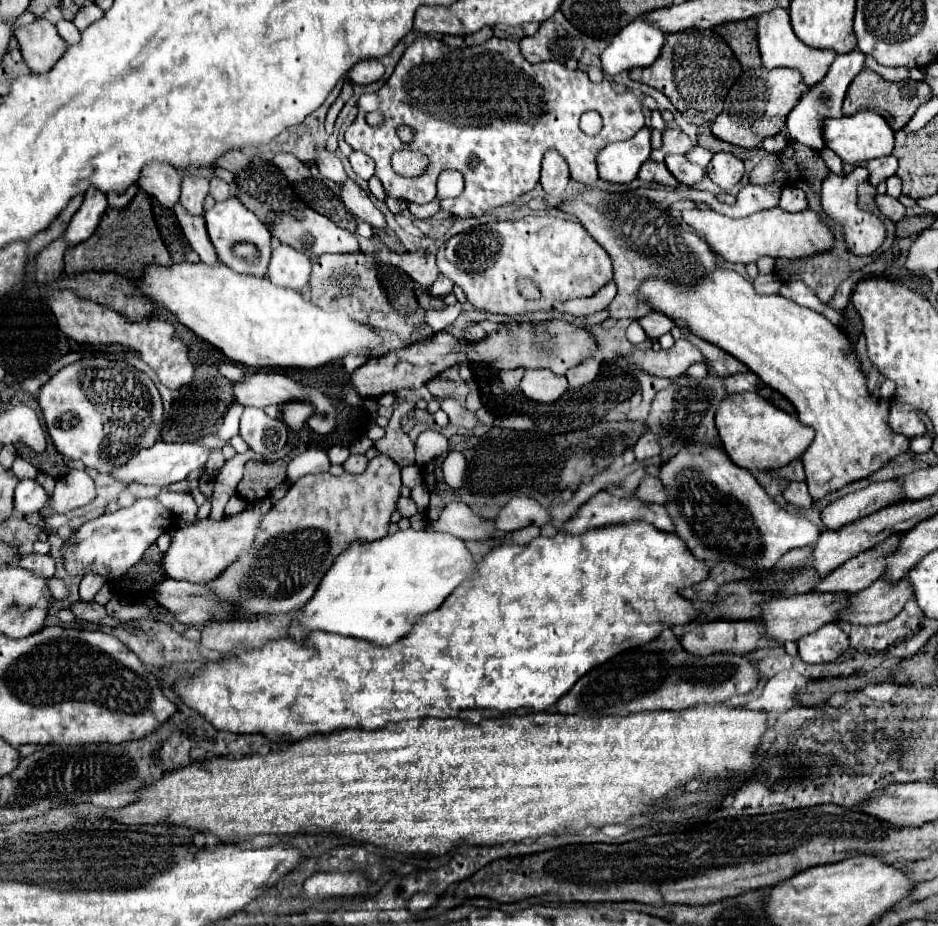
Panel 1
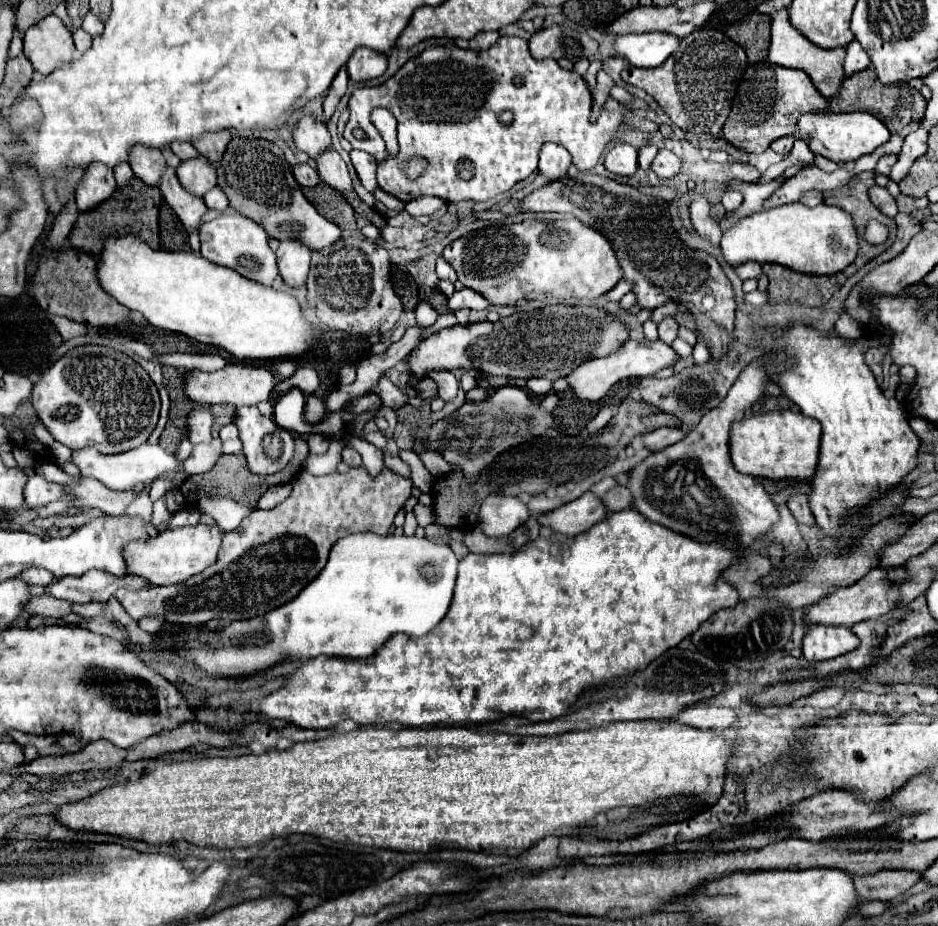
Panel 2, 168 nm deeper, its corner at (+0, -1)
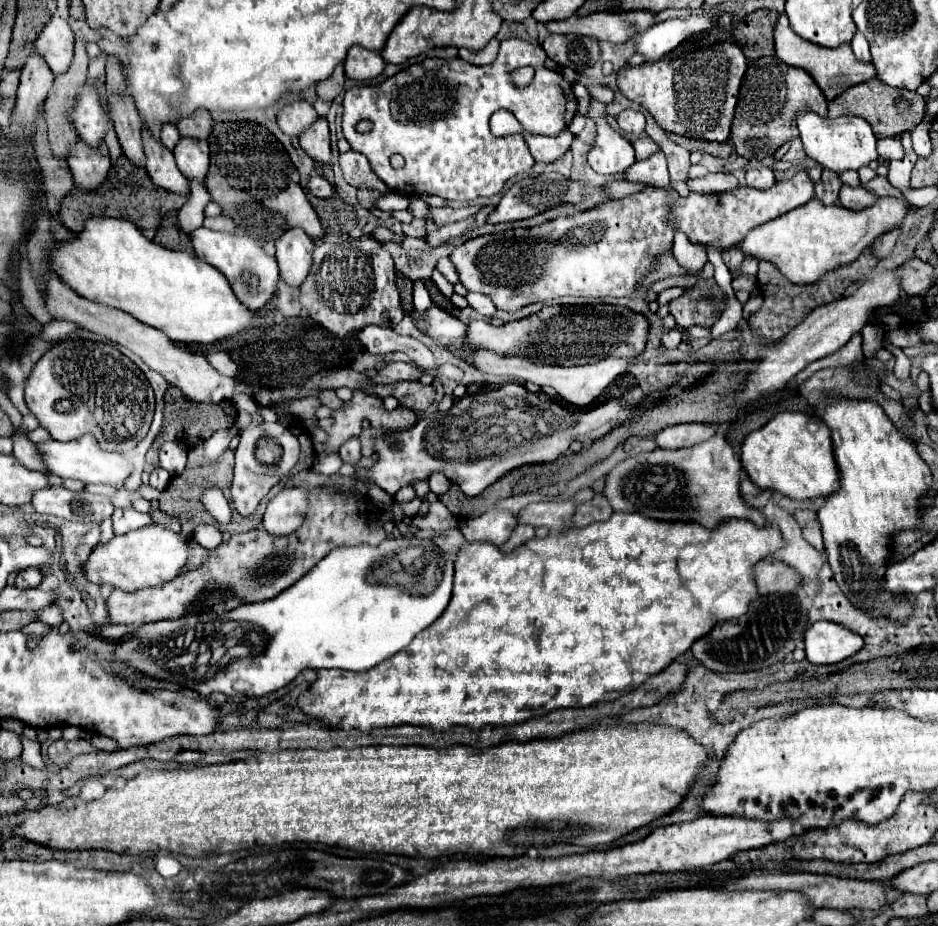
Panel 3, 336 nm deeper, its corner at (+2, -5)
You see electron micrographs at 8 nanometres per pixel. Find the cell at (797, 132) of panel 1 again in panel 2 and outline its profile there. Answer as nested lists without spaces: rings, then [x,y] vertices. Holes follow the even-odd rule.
[[[852,40],[848,46],[846,46],[846,64],[844,64],[844,70],[846,70],[846,76],[858,72],[858,70],[864,70],[870,66],[870,58],[866,54],[866,50],[862,50],[862,44],[858,40]]]

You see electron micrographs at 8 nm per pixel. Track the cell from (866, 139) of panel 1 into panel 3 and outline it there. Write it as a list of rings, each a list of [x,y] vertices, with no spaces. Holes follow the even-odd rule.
[[[802,112],[796,122],[798,122],[798,130],[800,130],[800,138],[806,154],[832,172],[858,170],[860,166],[868,166],[868,162],[878,160],[878,152],[876,152],[878,138],[872,126],[860,116],[822,118],[812,112]]]

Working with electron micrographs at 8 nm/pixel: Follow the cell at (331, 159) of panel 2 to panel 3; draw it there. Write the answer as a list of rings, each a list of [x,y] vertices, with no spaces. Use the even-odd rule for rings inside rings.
[[[322,118],[320,122],[316,122],[316,126],[308,128],[298,140],[300,140],[300,148],[302,148],[314,162],[330,164],[332,150],[330,150],[330,132],[328,132],[326,118]]]

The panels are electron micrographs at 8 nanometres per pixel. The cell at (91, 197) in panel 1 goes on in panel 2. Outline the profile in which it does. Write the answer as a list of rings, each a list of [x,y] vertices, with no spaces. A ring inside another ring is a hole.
[[[92,162],[82,180],[76,186],[76,204],[78,210],[90,210],[110,198],[110,194],[116,190],[114,172],[108,166],[102,166],[102,162]]]

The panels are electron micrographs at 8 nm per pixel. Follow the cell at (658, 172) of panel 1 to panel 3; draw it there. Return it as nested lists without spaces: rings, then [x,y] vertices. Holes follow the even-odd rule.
[[[640,138],[640,140],[636,140],[632,146],[634,146],[634,150],[636,150],[636,160],[638,160],[638,162],[650,158],[656,150],[660,150],[658,144],[656,144],[652,138]]]

